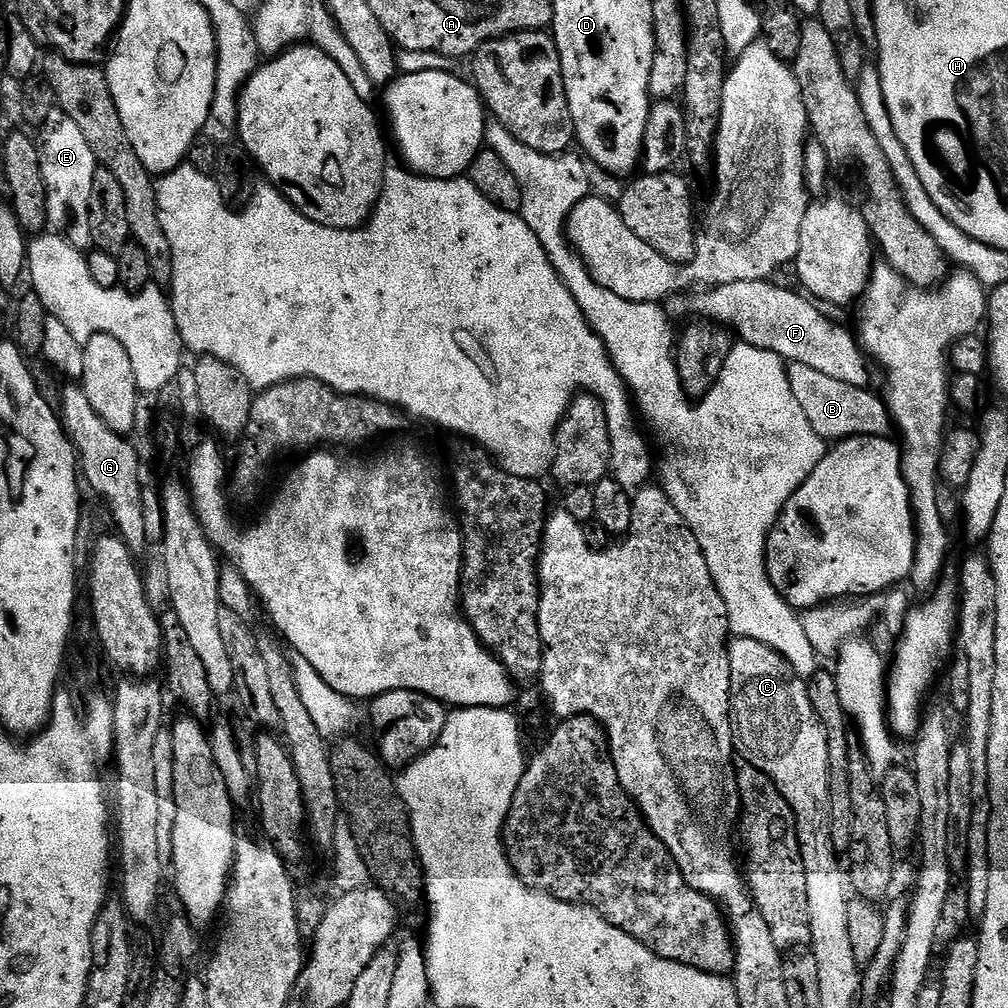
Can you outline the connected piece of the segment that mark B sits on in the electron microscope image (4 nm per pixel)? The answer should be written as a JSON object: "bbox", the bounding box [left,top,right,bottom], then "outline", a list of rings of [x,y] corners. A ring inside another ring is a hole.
{"bbox":[786,363,893,442],"outline":[[[789,363],[786,369],[790,390],[794,390],[798,406],[802,406],[814,434],[821,436],[824,441],[839,442],[849,440],[852,436],[887,437],[893,431],[887,403],[881,397],[879,400],[872,390],[850,386],[850,382],[838,382],[838,378],[818,374],[818,370],[810,370],[810,366]]]}

